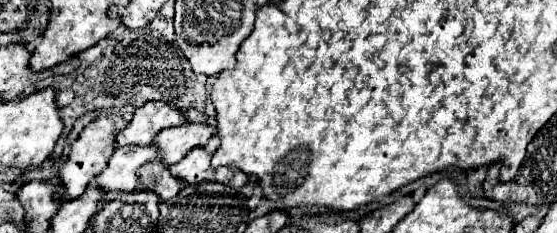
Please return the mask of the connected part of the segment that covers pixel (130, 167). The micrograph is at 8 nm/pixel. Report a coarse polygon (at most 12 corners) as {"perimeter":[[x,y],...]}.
{"perimeter":[[155,146],[117,148],[95,178],[103,192],[133,192]]}

